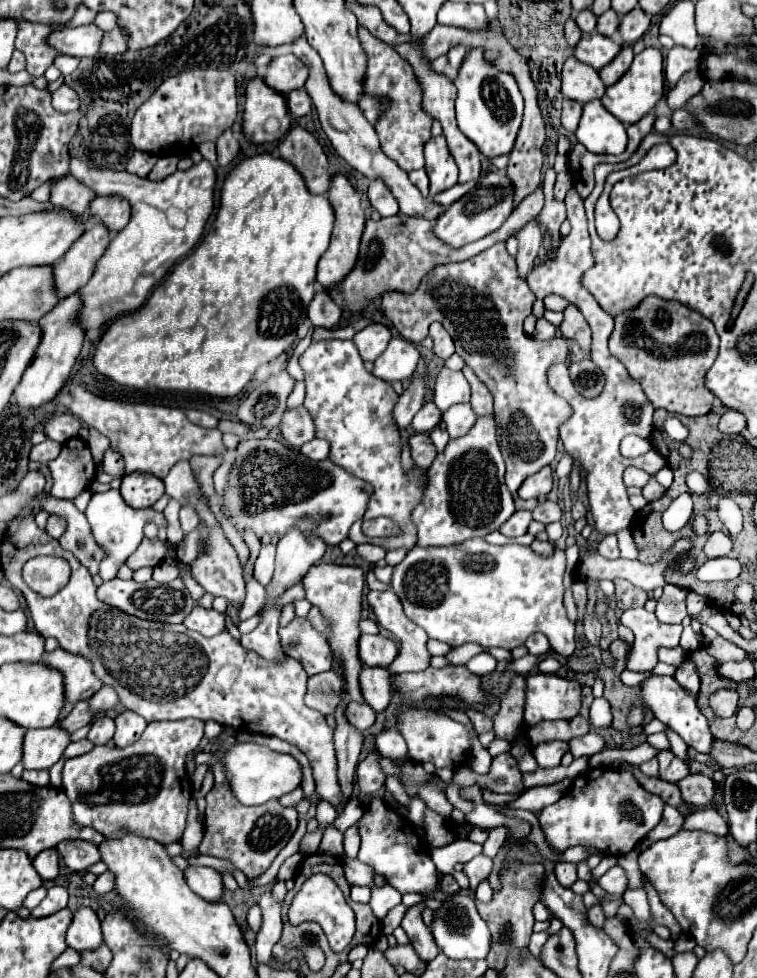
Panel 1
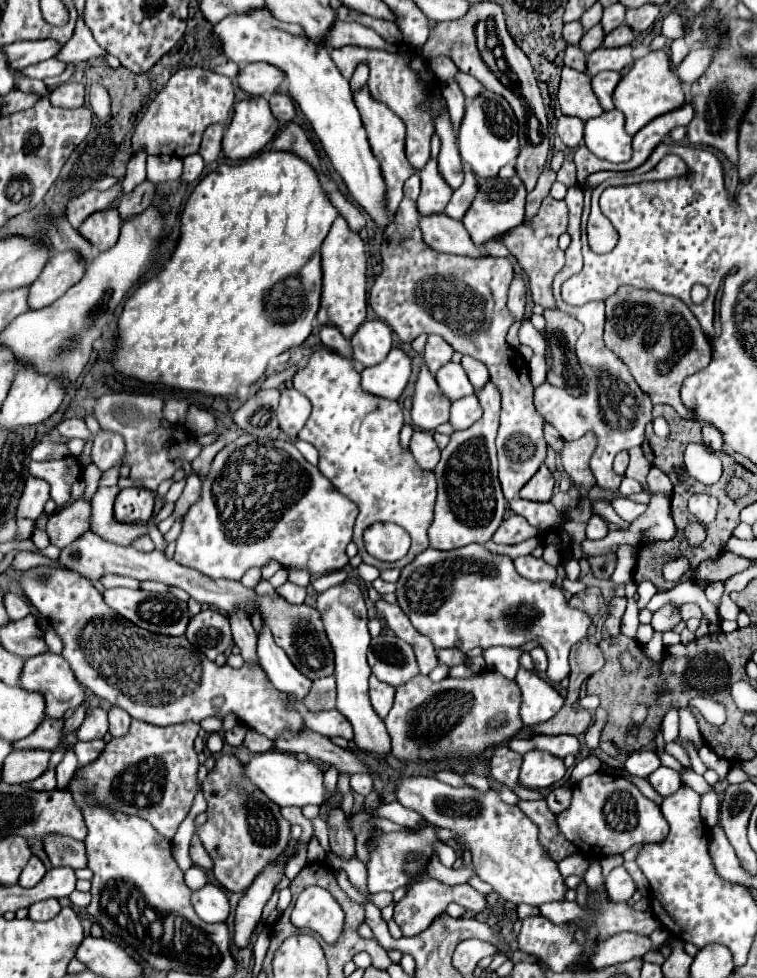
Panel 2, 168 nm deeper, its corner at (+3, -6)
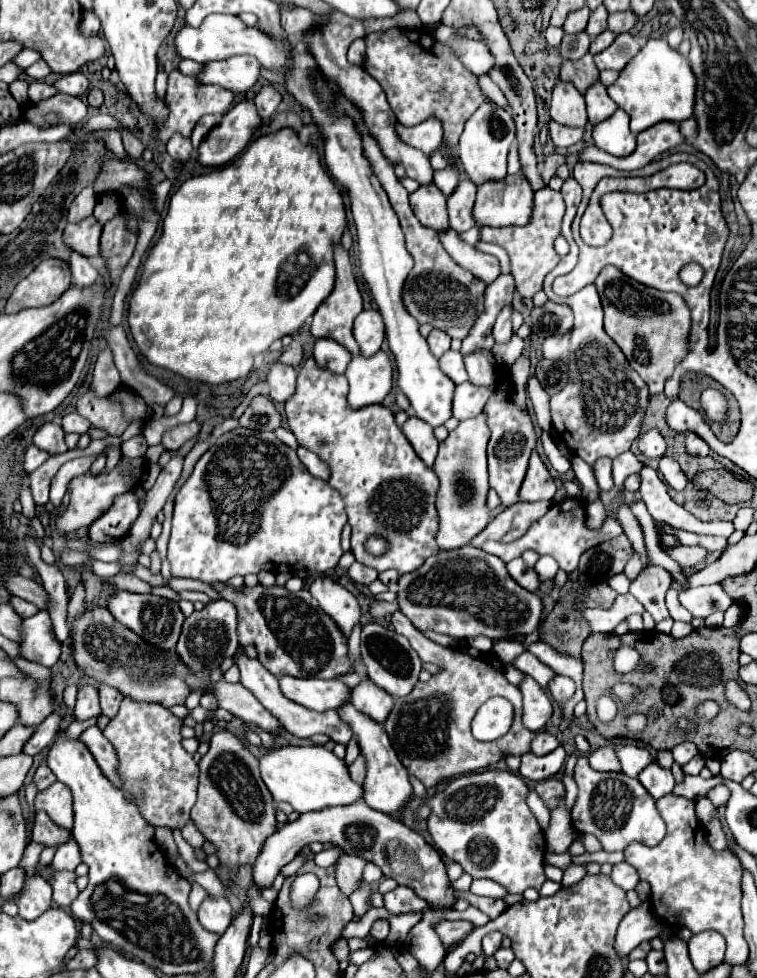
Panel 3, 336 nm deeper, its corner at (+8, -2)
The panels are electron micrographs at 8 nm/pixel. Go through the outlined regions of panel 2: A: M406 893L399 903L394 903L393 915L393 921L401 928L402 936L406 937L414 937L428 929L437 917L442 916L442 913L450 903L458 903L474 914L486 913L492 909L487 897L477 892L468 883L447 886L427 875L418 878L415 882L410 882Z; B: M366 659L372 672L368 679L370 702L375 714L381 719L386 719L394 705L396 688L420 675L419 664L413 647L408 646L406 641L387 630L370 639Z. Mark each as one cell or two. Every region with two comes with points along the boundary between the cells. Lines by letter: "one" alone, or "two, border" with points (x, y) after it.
A: one
B: two, border (372, 674), (384, 682), (395, 688)

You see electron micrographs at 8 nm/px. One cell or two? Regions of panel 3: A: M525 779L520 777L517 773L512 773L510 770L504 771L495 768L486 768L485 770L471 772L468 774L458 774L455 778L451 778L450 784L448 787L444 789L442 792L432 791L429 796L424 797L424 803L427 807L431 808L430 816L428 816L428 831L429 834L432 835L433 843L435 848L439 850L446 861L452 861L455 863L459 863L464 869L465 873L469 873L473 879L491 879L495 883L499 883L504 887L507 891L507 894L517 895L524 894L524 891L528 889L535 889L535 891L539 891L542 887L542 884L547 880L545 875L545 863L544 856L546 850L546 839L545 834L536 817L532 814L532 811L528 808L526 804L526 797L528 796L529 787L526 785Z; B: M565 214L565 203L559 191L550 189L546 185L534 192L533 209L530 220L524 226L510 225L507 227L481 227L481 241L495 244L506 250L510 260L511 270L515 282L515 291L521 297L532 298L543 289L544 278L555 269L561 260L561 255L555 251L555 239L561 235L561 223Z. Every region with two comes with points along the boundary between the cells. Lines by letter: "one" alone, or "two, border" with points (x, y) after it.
A: one
B: one

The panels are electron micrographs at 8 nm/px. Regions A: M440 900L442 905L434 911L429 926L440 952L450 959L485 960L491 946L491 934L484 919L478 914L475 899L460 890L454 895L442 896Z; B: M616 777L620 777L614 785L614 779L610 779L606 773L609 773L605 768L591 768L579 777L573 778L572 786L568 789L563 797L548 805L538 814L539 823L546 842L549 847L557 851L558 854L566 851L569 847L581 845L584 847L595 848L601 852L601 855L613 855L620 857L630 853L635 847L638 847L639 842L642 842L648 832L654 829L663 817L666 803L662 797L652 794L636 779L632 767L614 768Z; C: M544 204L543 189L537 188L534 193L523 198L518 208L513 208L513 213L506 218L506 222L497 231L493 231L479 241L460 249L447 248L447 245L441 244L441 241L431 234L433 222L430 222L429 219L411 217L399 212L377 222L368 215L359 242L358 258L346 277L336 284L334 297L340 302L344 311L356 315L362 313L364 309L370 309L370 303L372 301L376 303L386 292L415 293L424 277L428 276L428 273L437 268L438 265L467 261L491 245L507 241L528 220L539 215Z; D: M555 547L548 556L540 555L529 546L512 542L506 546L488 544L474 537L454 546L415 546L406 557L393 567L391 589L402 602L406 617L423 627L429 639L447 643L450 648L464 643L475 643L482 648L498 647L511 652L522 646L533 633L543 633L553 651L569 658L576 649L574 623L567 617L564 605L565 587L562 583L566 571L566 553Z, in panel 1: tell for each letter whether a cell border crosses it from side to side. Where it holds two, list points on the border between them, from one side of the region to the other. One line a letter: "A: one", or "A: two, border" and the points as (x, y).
A: one
B: one
C: one
D: one

